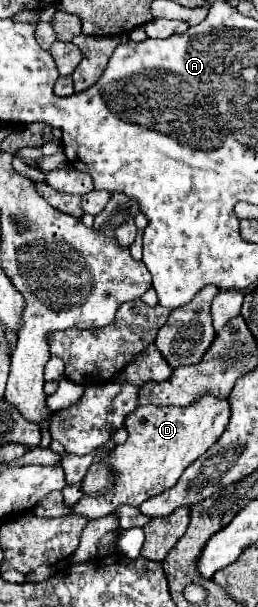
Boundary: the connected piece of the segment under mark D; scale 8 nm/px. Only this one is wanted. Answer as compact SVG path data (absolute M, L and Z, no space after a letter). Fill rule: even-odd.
M202 396L198 404L188 408L178 406L138 406L134 414L128 414L124 428L128 430L128 440L116 446L100 462L112 470L114 486L100 494L84 494L74 506L66 506L62 492L52 492L42 498L32 512L42 518L78 514L86 520L96 520L108 514L114 514L118 506L140 506L144 500L162 494L172 488L182 472L196 462L224 432L230 418L228 400L218 400L214 396Z

